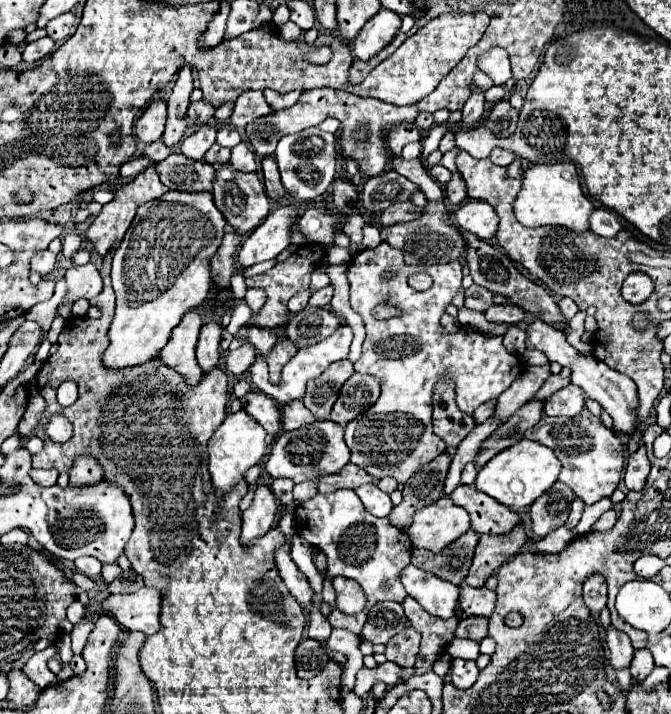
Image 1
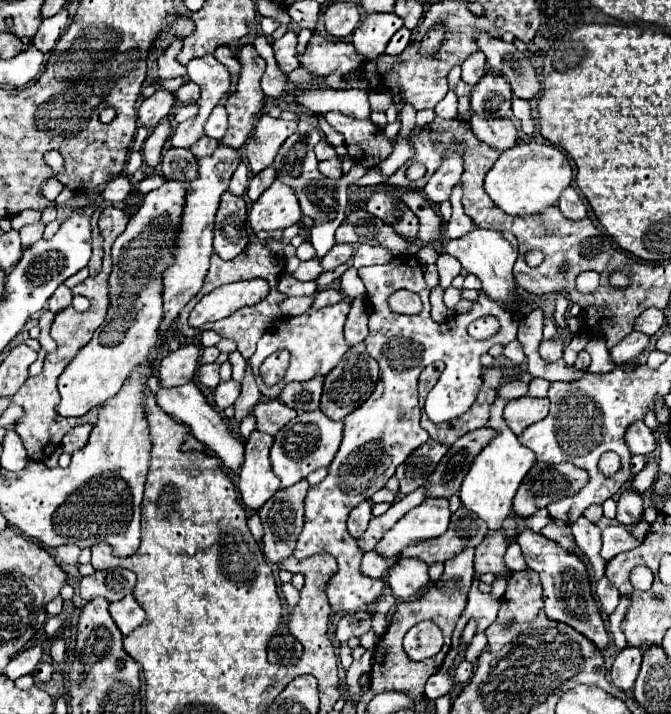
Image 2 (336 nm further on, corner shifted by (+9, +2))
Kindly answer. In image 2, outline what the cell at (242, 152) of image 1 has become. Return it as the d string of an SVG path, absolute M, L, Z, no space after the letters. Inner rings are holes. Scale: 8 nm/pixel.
M240 163L238 169L234 171L232 179L230 179L228 191L230 191L230 193L236 193L236 195L244 195L246 187L248 187L248 167L246 167L244 163Z

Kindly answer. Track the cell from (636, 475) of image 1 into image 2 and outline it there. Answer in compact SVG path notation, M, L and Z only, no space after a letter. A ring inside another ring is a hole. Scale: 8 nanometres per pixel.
M634 489L622 491L618 499L618 511L616 511L616 521L622 525L634 525L642 517L642 493Z

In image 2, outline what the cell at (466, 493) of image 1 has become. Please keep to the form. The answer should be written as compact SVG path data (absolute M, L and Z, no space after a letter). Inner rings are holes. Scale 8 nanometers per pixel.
M530 529L520 531L516 541L522 547L522 555L526 559L526 565L540 573L542 587L544 587L544 611L546 611L546 615L554 621L562 621L562 623L574 627L576 631L586 635L590 641L594 641L594 645L598 649L604 649L610 641L610 635L608 635L608 629L604 627L600 611L594 603L588 571L586 571L582 559L574 553L566 553L558 543L554 543L554 541L546 539L544 535L534 533Z

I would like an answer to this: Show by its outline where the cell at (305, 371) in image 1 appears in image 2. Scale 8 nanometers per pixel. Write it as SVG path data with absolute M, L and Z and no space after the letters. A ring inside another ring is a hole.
M344 299L336 305L330 305L326 309L308 309L306 313L298 315L298 317L286 317L286 319L280 319L276 321L276 325L272 325L264 335L262 339L258 341L258 349L256 353L248 359L252 371L258 371L258 359L266 359L268 353L276 351L276 349L288 349L290 351L290 367L288 367L288 373L286 377L274 385L274 387L266 387L262 383L262 379L258 379L256 375L256 383L258 383L258 389L260 393L266 397L266 399L278 399L280 391L284 389L286 383L290 381L310 381L312 377L316 375L328 375L342 359L342 355L348 351L348 345L344 343L344 335L342 335L342 327L344 327L344 321L346 321L346 315L348 315L348 309L350 309L350 303Z

